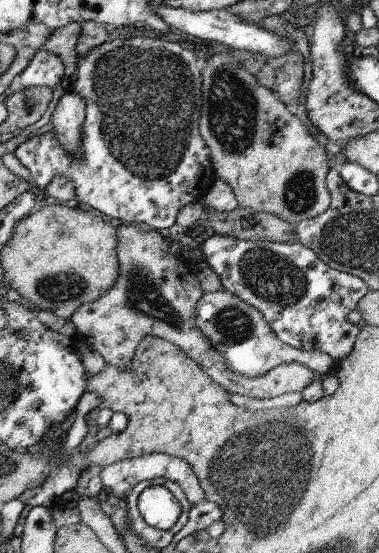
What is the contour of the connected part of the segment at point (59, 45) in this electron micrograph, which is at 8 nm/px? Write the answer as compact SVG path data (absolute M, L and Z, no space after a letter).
M71 23L70 25L54 29L45 44L37 50L50 52L64 60L65 77L64 84L70 86L74 82L78 56L75 45L81 34L81 23Z

